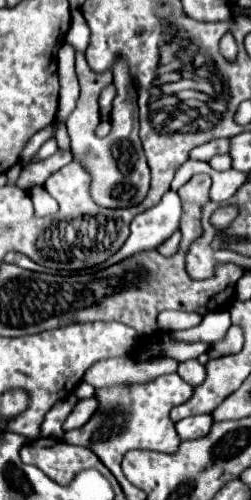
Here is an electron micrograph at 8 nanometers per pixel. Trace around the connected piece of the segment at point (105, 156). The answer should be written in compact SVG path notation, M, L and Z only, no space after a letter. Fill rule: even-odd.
M77 52L77 79L81 86L81 96L77 100L77 108L67 118L67 132L71 141L71 150L74 154L74 161L81 162L89 174L91 174L91 198L95 204L103 208L129 208L143 202L149 190L149 168L143 154L143 146L139 140L139 112L138 94L133 88L133 82L129 80L129 68L125 60L117 60L117 64L110 70L103 73L96 73L89 68L89 64L83 52ZM111 84L117 86L117 98L113 100L111 112L111 124L113 130L107 138L97 138L95 128L100 123L98 99L105 86ZM133 88L133 102L131 92ZM75 128L75 132L73 132Z

